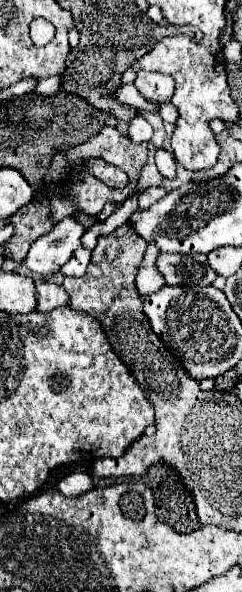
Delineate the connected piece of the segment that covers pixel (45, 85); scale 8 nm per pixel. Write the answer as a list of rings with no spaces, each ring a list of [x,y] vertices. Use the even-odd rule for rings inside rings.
[[[61,77],[41,79],[41,81],[37,83],[37,87],[33,89],[33,93],[37,93],[37,95],[41,95],[41,93],[49,95],[49,93],[59,93],[59,91],[61,91]]]

